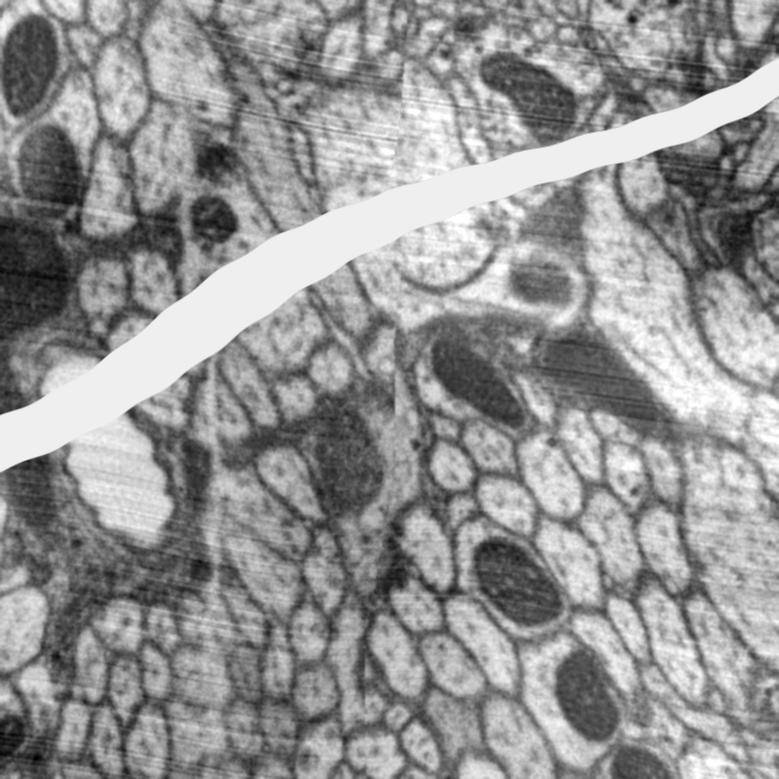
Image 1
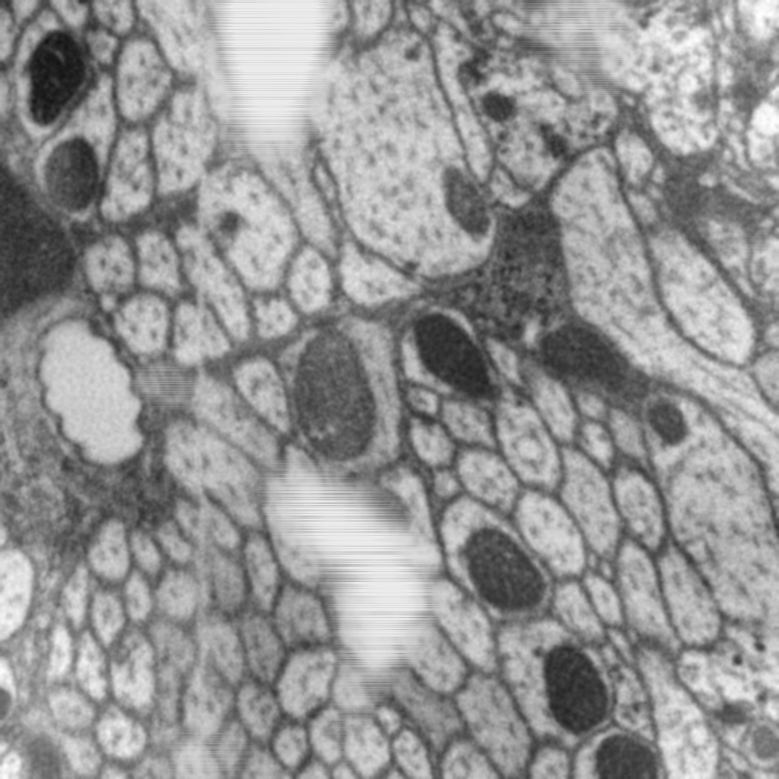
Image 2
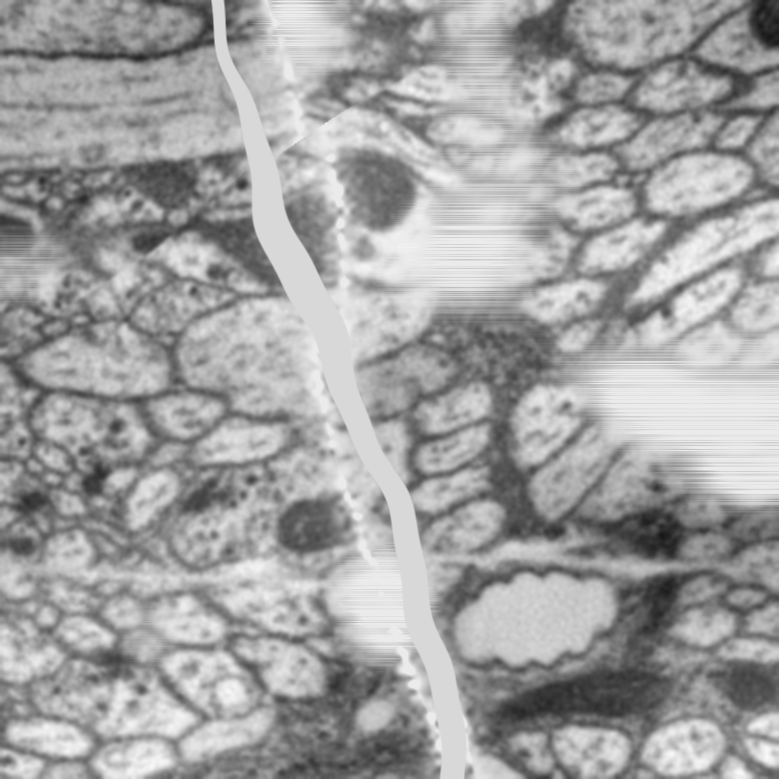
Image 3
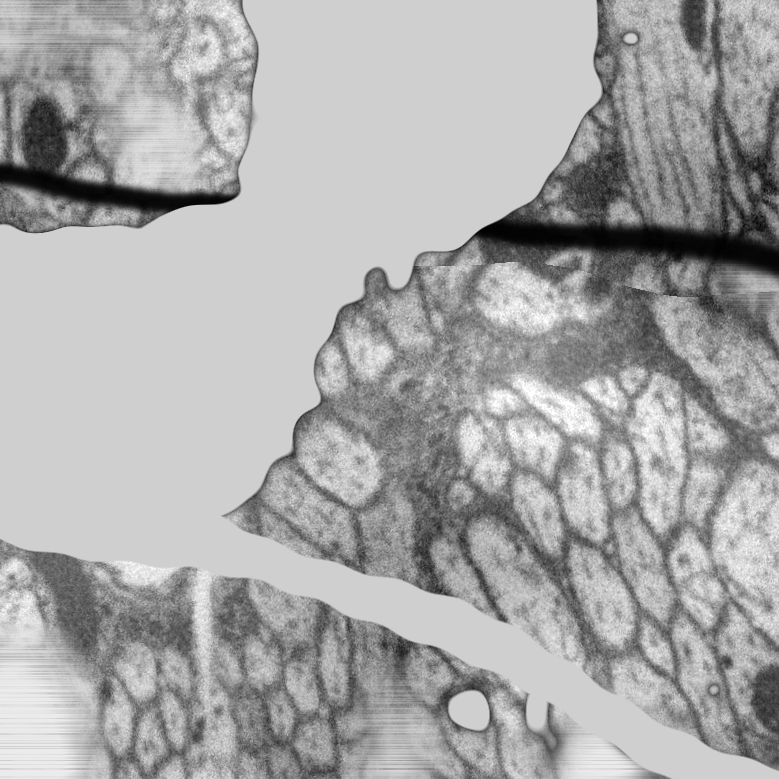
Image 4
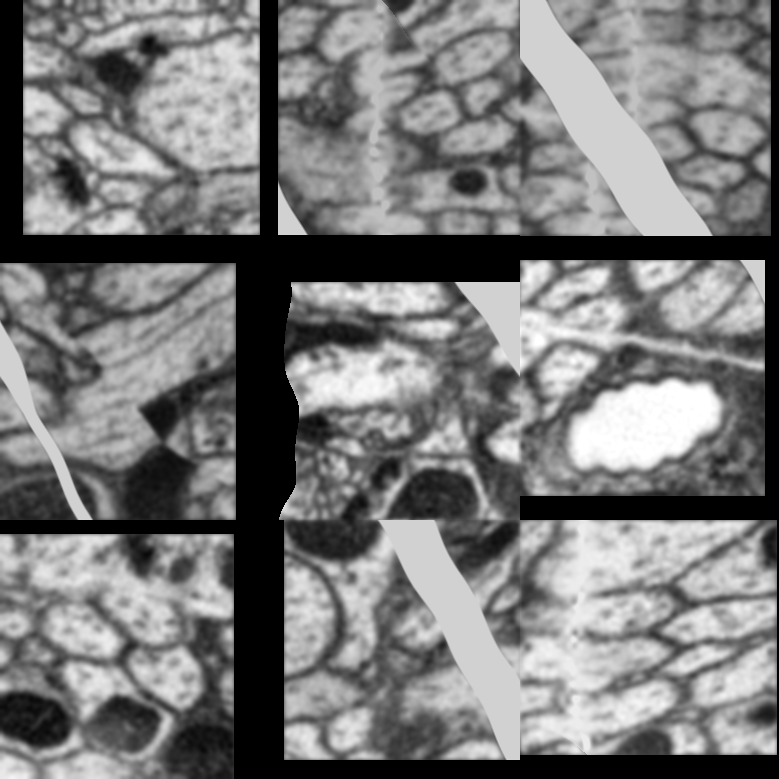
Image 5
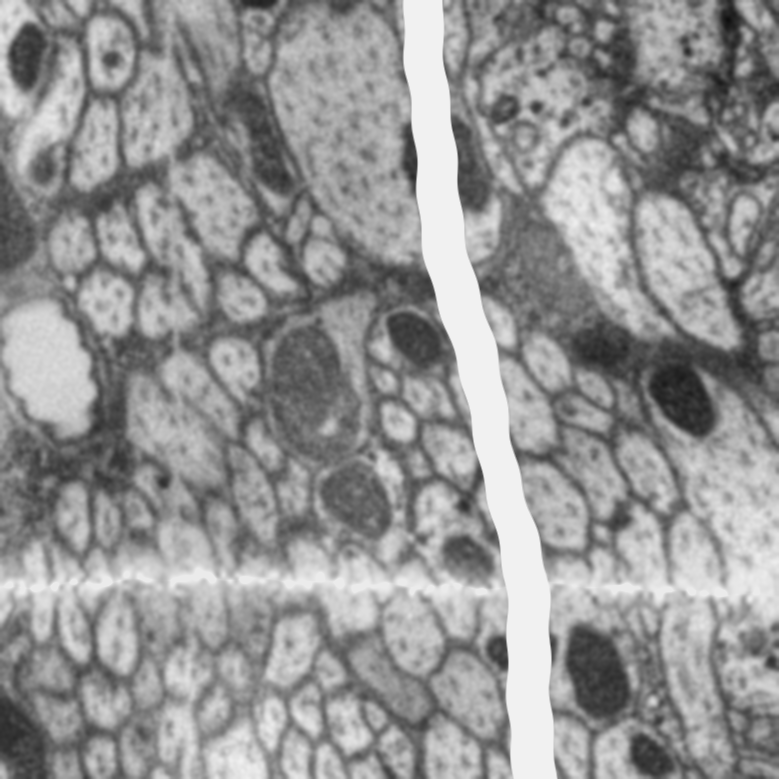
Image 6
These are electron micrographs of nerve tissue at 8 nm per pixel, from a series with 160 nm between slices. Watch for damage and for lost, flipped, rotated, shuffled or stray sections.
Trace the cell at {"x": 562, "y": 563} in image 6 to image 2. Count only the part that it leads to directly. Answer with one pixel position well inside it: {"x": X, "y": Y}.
{"x": 571, "y": 601}

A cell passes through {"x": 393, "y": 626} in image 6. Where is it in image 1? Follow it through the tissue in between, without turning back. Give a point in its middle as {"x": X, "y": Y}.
{"x": 453, "y": 668}

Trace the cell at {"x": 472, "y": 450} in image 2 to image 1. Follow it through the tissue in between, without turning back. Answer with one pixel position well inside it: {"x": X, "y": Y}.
{"x": 508, "y": 501}

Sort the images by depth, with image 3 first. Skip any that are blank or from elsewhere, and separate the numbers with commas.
3, 4, 5, 1, 2, 6

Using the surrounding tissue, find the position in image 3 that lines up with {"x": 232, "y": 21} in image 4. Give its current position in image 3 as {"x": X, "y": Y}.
{"x": 24, "y": 527}

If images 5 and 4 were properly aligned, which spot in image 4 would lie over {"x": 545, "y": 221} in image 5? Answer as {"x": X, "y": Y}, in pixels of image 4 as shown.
{"x": 101, "y": 646}

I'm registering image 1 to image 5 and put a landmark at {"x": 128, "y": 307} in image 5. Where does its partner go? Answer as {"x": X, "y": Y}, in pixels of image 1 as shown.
{"x": 730, "y": 345}

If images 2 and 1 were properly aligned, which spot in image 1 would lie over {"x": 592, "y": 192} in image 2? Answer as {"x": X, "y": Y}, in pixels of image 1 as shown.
{"x": 601, "y": 186}

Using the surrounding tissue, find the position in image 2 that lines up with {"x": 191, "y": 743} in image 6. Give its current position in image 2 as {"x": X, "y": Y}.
{"x": 203, "y": 740}

